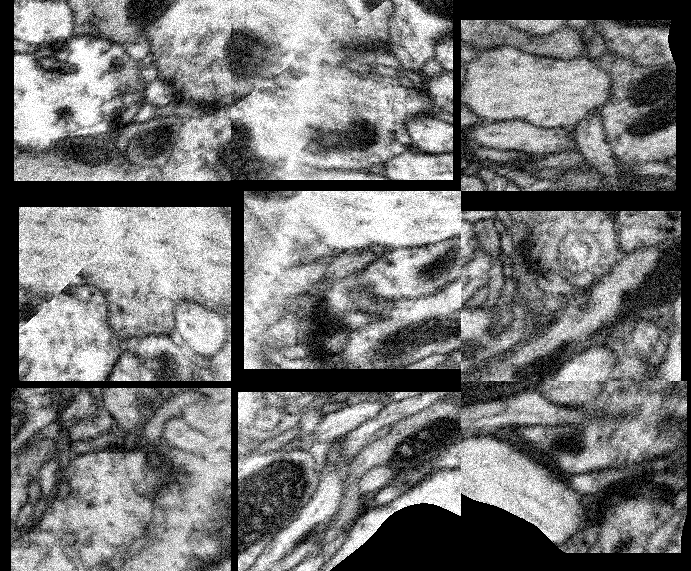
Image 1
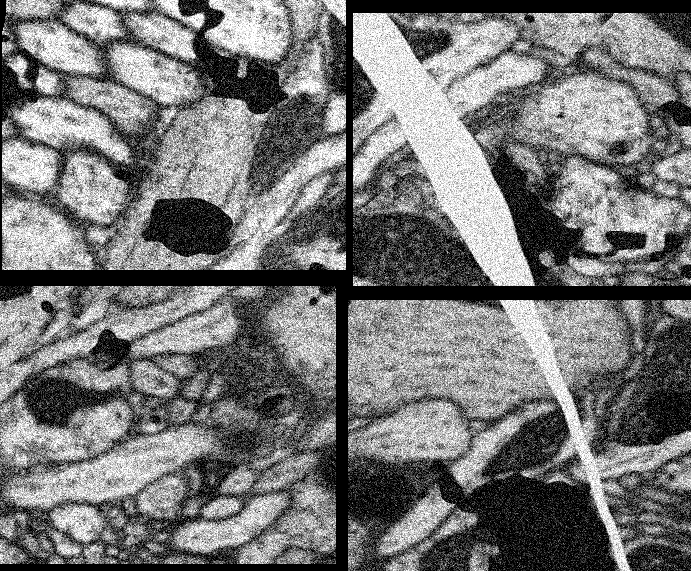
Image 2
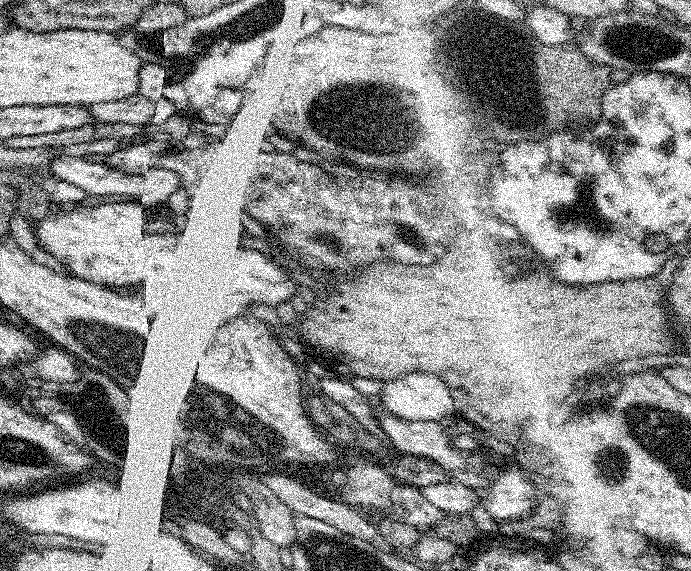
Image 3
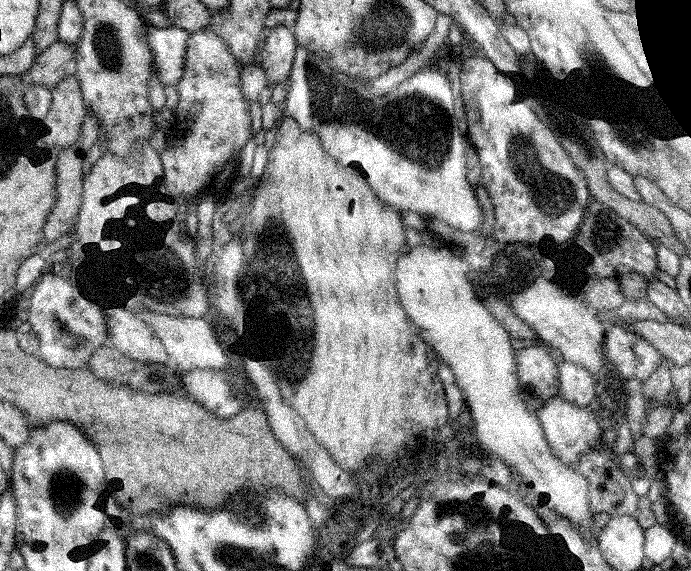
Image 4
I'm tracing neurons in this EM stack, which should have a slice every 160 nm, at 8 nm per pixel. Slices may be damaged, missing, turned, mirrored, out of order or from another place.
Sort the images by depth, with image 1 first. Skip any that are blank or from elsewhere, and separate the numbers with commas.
1, 3, 4, 2

